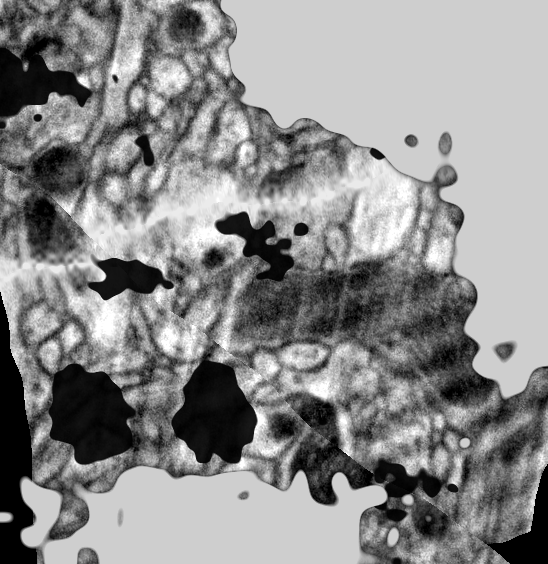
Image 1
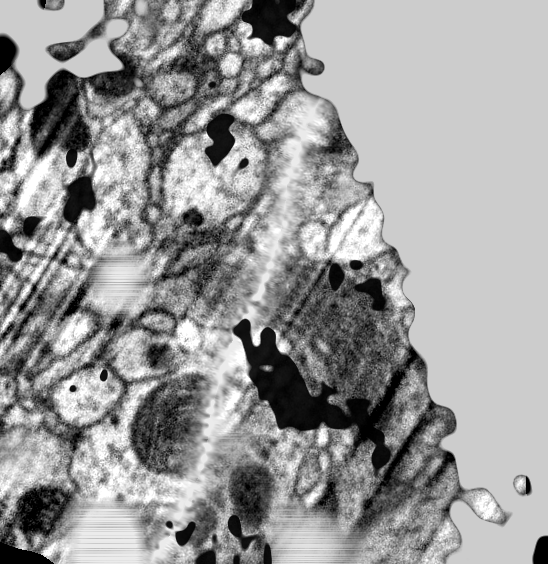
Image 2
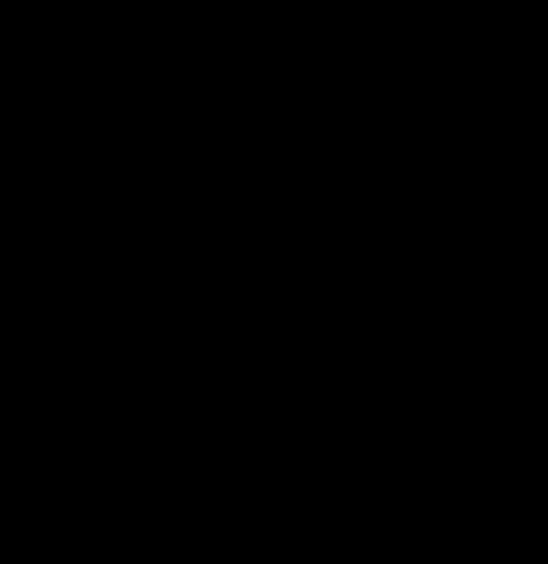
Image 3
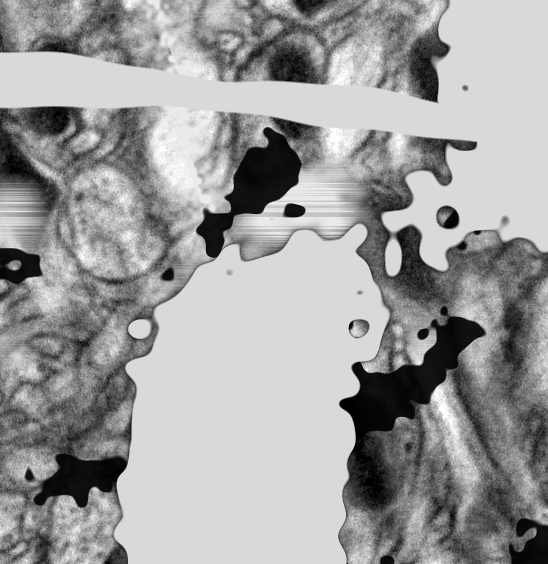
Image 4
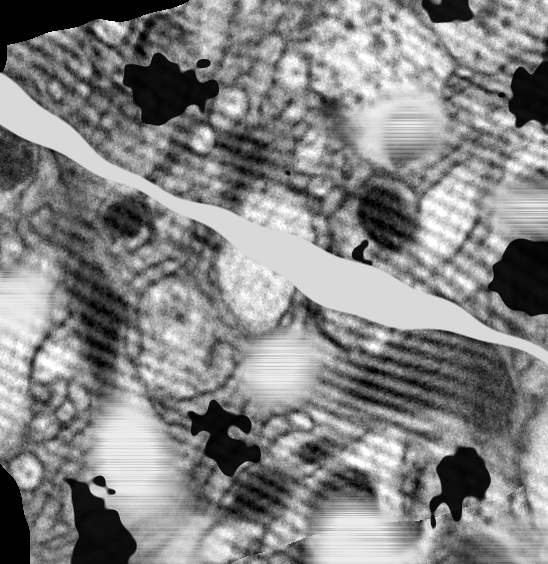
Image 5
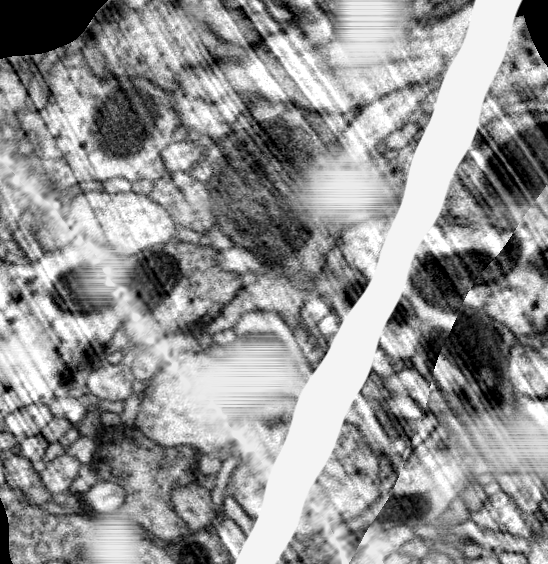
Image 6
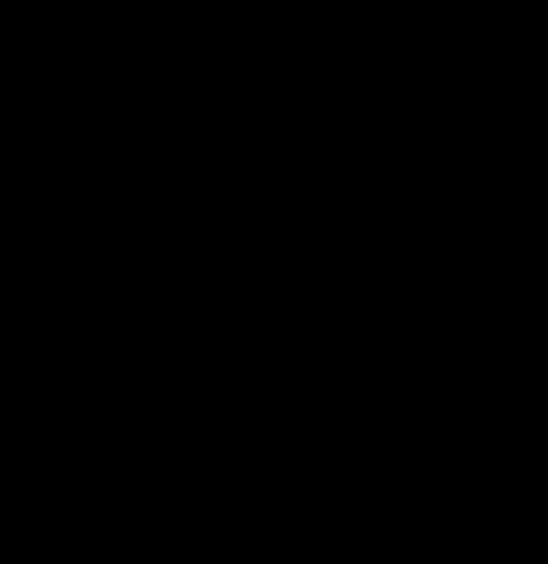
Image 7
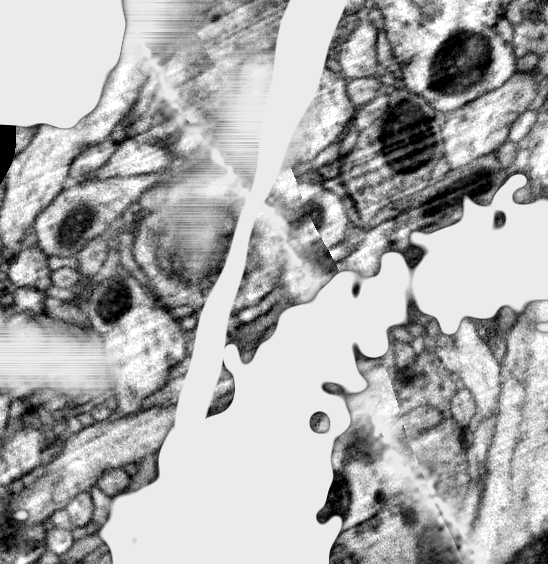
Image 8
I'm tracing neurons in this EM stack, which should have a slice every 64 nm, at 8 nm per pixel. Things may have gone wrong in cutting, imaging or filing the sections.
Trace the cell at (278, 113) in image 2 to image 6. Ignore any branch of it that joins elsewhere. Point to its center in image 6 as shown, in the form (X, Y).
(116, 382)

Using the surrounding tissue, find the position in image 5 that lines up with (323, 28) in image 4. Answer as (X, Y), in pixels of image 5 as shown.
(413, 175)

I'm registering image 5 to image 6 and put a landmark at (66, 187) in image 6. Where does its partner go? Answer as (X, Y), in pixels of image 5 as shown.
(502, 150)

